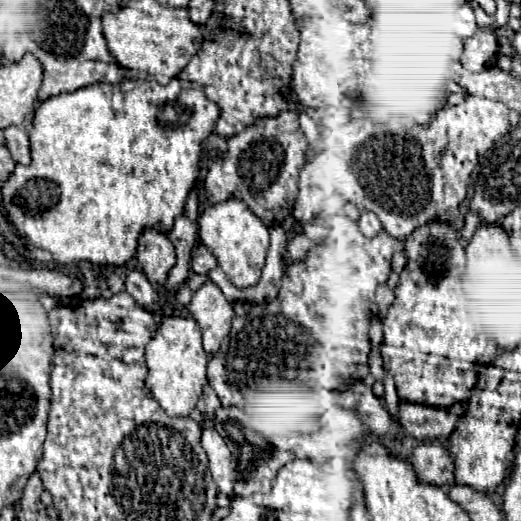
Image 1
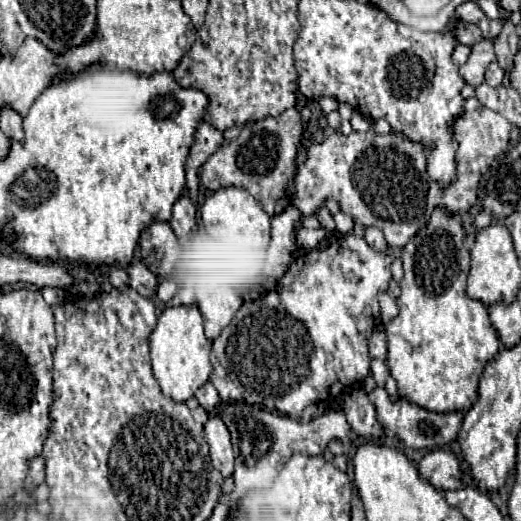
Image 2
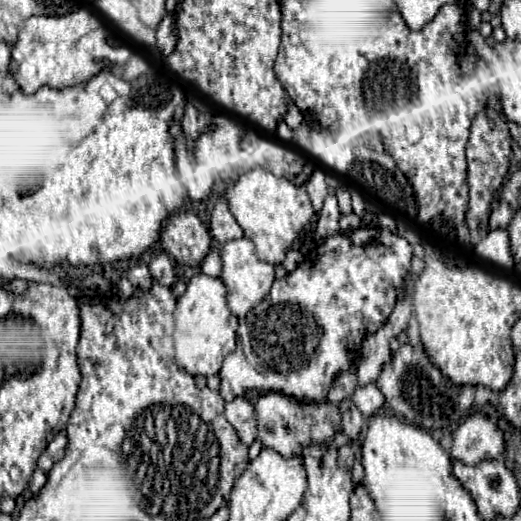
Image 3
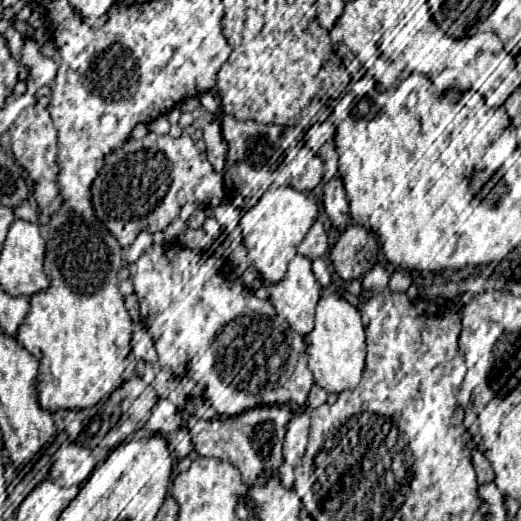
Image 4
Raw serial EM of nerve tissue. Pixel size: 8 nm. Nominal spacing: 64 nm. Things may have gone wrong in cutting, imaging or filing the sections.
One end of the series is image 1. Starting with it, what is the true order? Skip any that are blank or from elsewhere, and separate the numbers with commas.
1, 2, 4, 3

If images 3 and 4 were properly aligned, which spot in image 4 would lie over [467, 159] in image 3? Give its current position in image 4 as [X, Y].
[52, 149]

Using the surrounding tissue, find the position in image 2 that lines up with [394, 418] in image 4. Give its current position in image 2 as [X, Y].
[126, 418]

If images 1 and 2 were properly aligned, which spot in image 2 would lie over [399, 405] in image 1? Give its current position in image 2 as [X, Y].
[400, 414]

